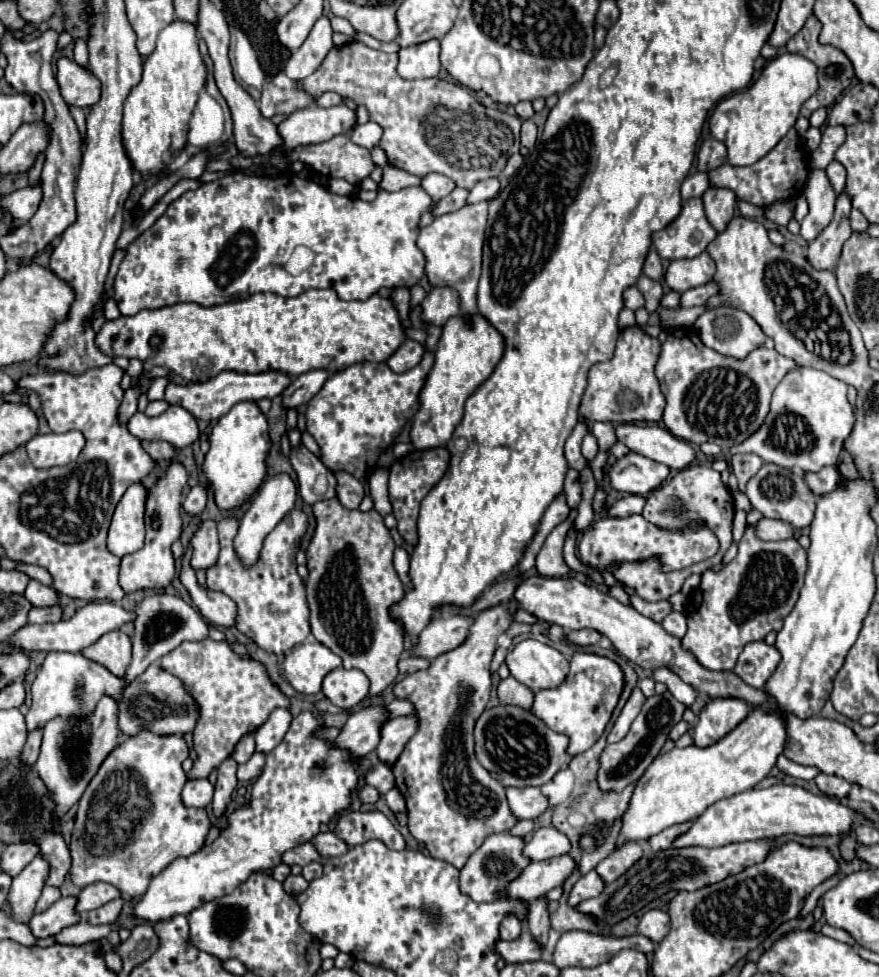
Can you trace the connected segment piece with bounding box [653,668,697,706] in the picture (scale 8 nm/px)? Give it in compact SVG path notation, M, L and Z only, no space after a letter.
M657 668L657 670L653 672L653 678L655 678L657 682L663 682L663 684L669 688L669 692L671 692L679 702L683 702L683 704L687 704L687 706L693 704L697 692L693 690L693 686L685 684L673 670L669 670L669 668Z

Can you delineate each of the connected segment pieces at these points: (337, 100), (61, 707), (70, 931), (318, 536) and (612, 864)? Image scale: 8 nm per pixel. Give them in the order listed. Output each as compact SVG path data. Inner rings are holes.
M325 92L317 100L317 104L321 107L335 106L342 103L343 98L335 92Z
M49 652L41 672L37 674L31 694L33 694L33 704L29 708L27 718L27 728L33 730L37 726L45 726L49 718L55 718L57 714L69 716L69 714L89 714L93 706L97 704L97 698L101 694L113 694L115 698L121 698L125 690L125 682L109 670L93 660L87 660L81 652Z
M81 920L77 922L75 926L69 926L65 928L61 934L57 934L57 942L59 944L67 944L67 946L83 946L83 944L89 944L89 942L97 942L101 938L105 938L111 930L119 930L120 925L118 923L93 926L89 924L87 920Z
M331 498L313 504L313 516L315 532L305 550L311 632L319 644L343 660L343 668L361 670L371 682L369 694L377 696L397 678L397 662L405 652L403 630L387 612L405 594L393 568L395 542L377 510L347 510Z
M629 842L629 846L625 846L625 850L617 850L617 854L609 854L603 862L599 862L595 866L595 872L601 876L601 880L605 884L609 884L609 882L617 880L619 876L623 876L641 856L643 856L641 844Z

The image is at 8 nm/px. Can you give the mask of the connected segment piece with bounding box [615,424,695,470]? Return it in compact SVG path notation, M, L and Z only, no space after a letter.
M619 424L615 428L615 436L629 450L643 454L655 462L661 462L673 470L683 470L695 458L693 448L669 434L669 430L661 426L635 426L635 424Z

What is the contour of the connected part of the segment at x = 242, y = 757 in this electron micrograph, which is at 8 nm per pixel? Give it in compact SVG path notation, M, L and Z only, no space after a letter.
M247 734L245 738L241 738L241 742L235 746L235 752L233 752L233 760L237 764L243 764L251 758L251 754L255 752L255 734Z

